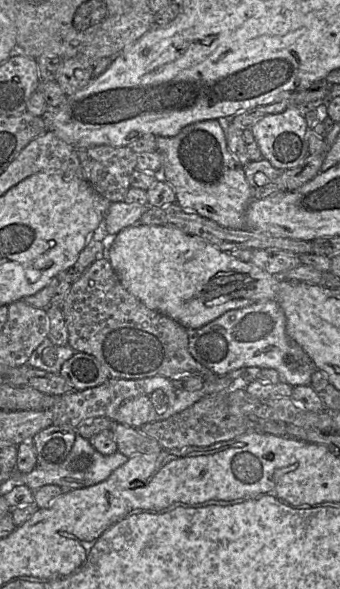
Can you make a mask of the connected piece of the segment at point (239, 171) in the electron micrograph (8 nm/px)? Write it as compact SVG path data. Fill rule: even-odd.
M207 120L184 127L175 137L156 137L162 157L160 176L174 190L176 203L186 211L211 219L222 227L248 229L246 210L252 200L242 167L227 147L227 120Z

